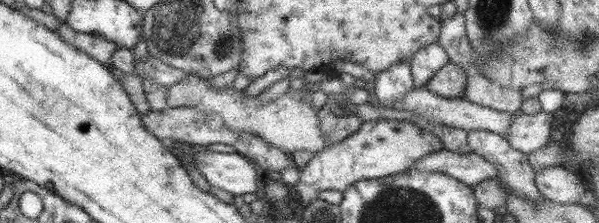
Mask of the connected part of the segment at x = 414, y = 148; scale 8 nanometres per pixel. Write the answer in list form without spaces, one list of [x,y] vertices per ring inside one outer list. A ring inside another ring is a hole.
[[[369,120],[343,141],[327,146],[313,155],[300,172],[297,185],[299,201],[308,206],[317,201],[320,191],[337,189],[344,192],[346,187],[364,179],[379,179],[386,175],[412,169],[414,163],[424,155],[445,149],[441,139],[411,124],[408,120]]]

